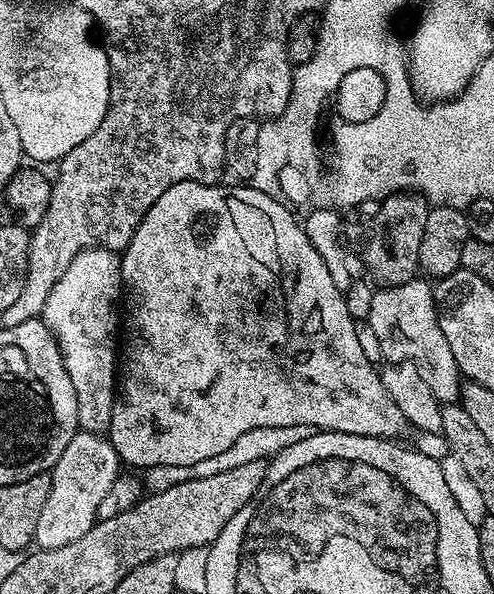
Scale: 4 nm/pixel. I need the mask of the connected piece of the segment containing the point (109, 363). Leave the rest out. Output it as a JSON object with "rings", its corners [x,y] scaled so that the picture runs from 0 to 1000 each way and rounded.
{"rings":[[[172,418],[148,433],[136,455],[111,475],[95,508],[83,522],[81,537],[99,551],[99,564],[113,572],[136,636],[152,650],[156,672],[156,719],[166,727],[219,729],[233,655],[241,646],[241,513],[249,505],[245,475],[245,433],[219,418]]]}

